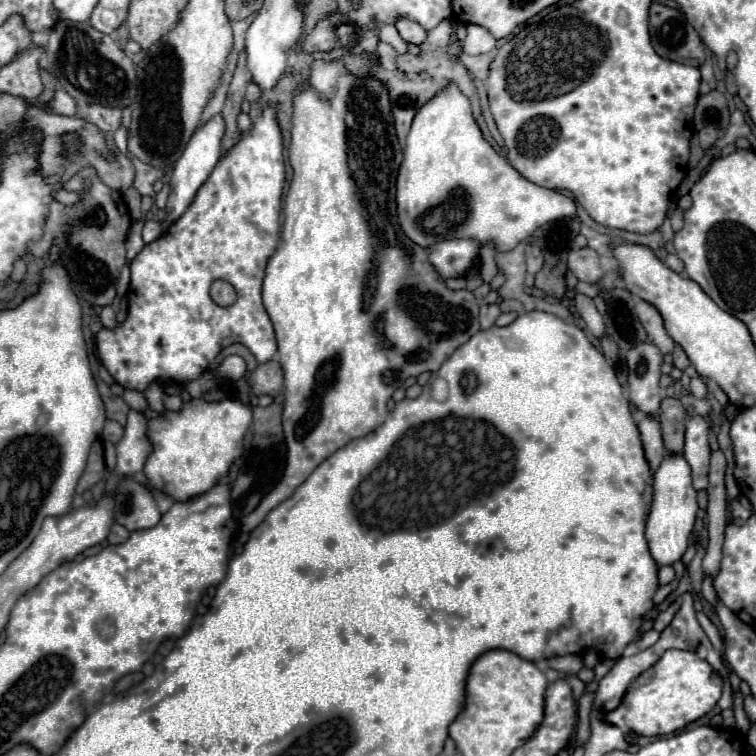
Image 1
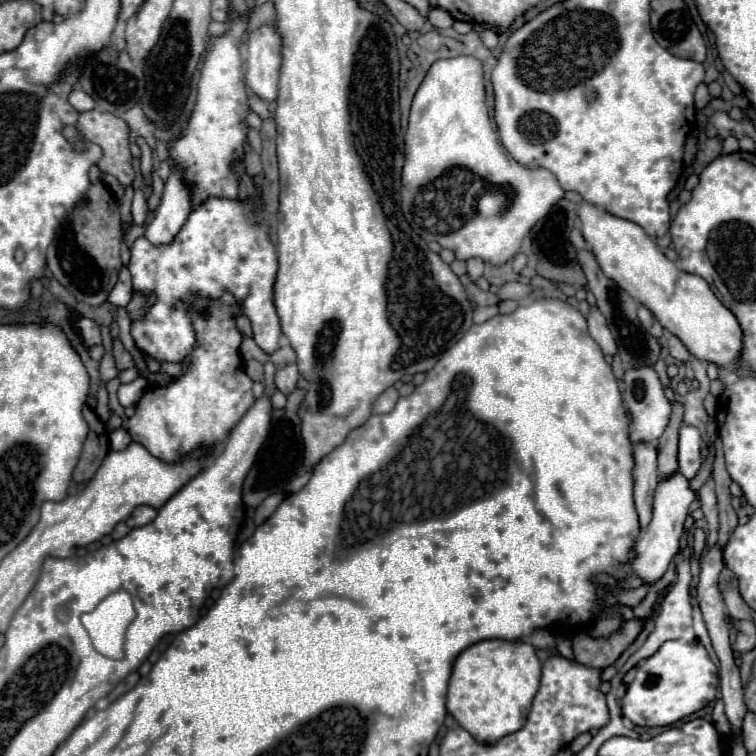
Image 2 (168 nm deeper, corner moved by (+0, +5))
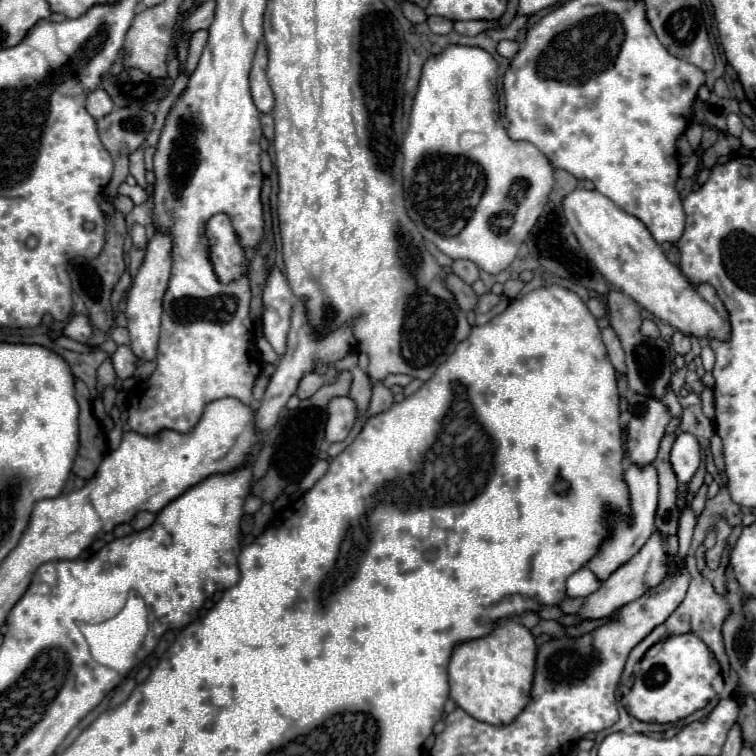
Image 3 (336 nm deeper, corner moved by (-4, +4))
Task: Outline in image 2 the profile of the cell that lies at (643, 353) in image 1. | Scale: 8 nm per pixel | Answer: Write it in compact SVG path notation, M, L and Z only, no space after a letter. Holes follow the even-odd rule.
M640 367L640 371L626 371L624 385L626 385L624 403L626 403L630 417L632 417L632 431L630 431L632 445L658 441L660 435L664 433L666 425L668 425L672 405L664 397L664 387L662 387L656 371L652 367Z

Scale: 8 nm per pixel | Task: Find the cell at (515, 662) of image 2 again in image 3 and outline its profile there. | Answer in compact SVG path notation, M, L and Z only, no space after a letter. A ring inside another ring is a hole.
M502 620L498 622L492 634L464 642L454 648L448 666L450 698L456 702L456 706L464 708L464 712L476 716L476 720L484 720L486 724L510 724L524 710L524 704L528 704L528 692L532 690L534 668L536 668L536 644L532 632L516 620Z

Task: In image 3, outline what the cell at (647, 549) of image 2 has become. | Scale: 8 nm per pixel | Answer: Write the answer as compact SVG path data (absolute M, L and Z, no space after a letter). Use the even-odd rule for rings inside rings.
M652 532L650 540L642 546L642 550L632 556L626 564L622 564L608 580L602 582L600 590L596 590L594 594L588 596L588 602L582 606L582 610L578 612L580 618L588 618L588 620L596 620L596 618L606 618L610 616L614 610L618 610L620 606L638 600L644 592L648 592L650 588L654 588L656 584L660 584L668 572L668 562L666 562L666 536L660 536L660 532Z

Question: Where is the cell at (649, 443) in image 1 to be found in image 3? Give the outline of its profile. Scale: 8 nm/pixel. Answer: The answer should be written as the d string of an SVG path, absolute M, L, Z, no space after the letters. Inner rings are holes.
M630 464L630 468L624 472L624 480L630 488L630 504L632 504L632 522L630 526L620 518L614 516L612 520L616 522L616 526L610 532L610 538L606 538L600 546L600 552L586 564L598 580L606 580L618 566L622 566L624 562L628 562L644 544L646 540L652 536L654 532L654 516L656 516L656 504L658 504L658 476L656 476L656 468L654 464L646 464L644 468L640 468L638 464Z

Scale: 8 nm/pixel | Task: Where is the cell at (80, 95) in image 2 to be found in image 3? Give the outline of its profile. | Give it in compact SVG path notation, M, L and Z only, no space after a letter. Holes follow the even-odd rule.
M96 88L96 90L90 92L88 98L86 98L86 110L88 110L88 114L92 114L96 120L102 118L102 116L106 116L112 108L114 108L114 104L112 104L110 96L108 96L102 88Z

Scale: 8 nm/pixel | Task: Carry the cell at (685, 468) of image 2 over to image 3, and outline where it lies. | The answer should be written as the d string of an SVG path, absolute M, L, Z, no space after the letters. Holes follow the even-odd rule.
M680 432L670 452L670 462L678 476L678 482L690 482L700 466L700 444L694 434Z

